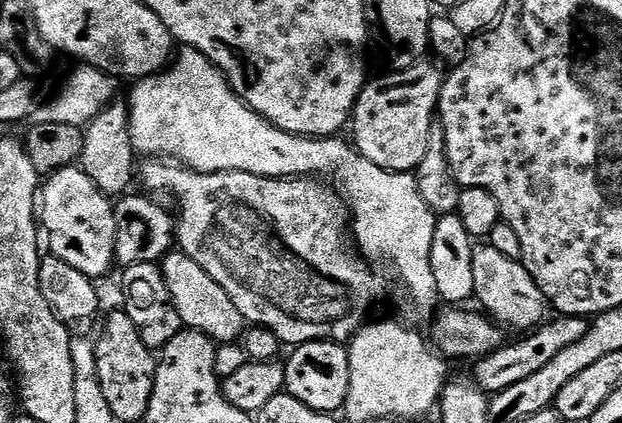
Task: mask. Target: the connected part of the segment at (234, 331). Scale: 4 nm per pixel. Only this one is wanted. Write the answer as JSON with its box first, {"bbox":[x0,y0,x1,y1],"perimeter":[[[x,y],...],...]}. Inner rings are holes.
{"bbox":[159,252,247,344],"perimeter":[[[170,252],[159,265],[182,327],[203,332],[218,344],[237,342],[244,335],[247,323],[243,312],[235,308],[231,296],[227,296],[227,292],[223,292],[223,288],[219,288],[219,284],[215,284],[215,280],[211,280],[211,276],[207,276],[207,272],[203,272],[203,268],[191,260],[191,256]]]}

